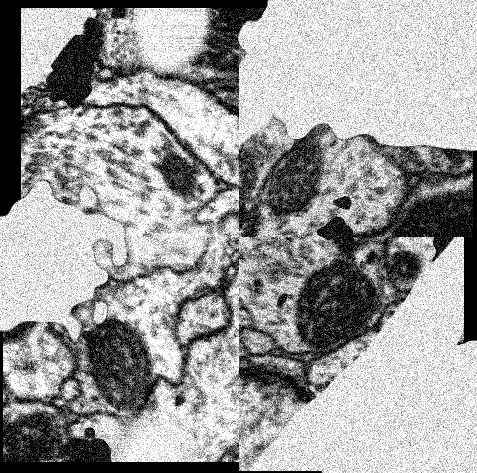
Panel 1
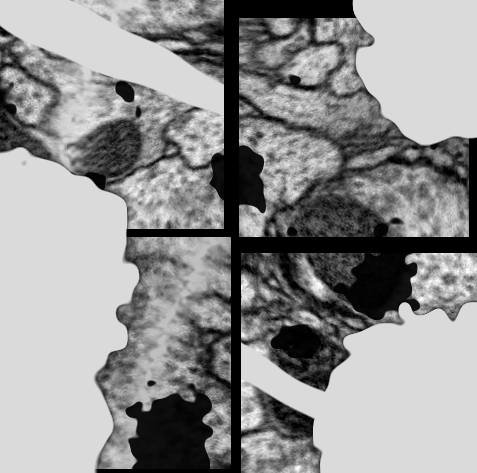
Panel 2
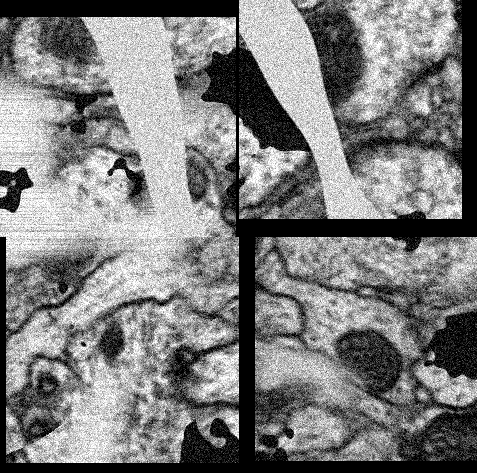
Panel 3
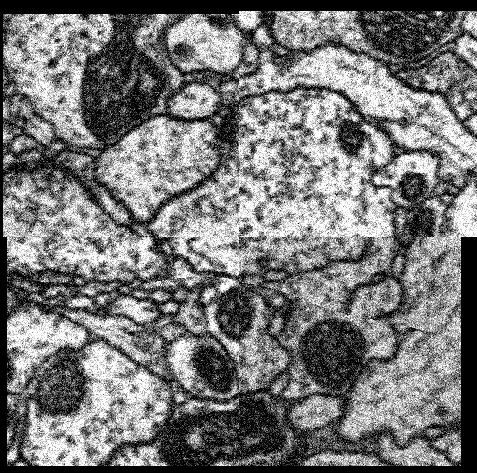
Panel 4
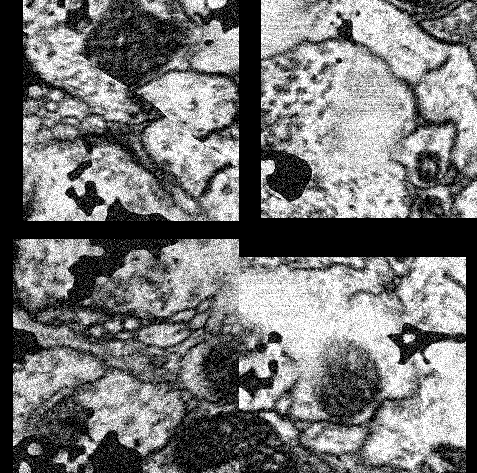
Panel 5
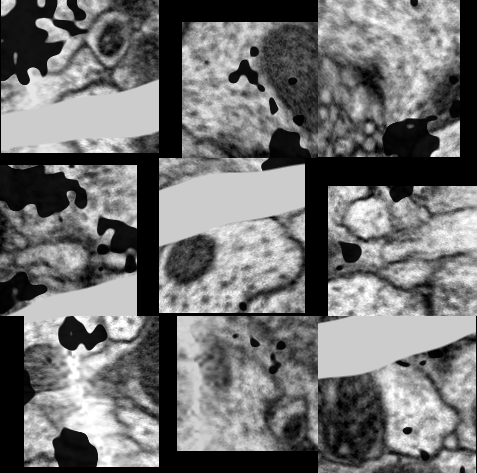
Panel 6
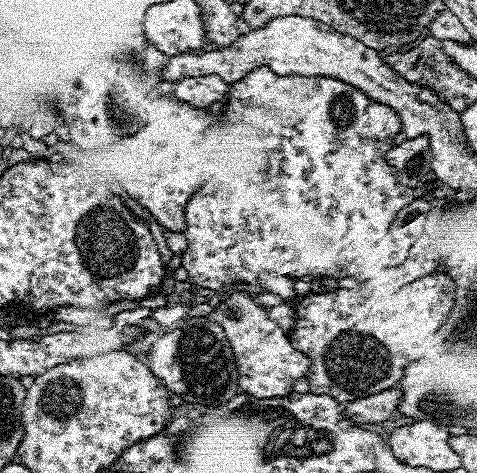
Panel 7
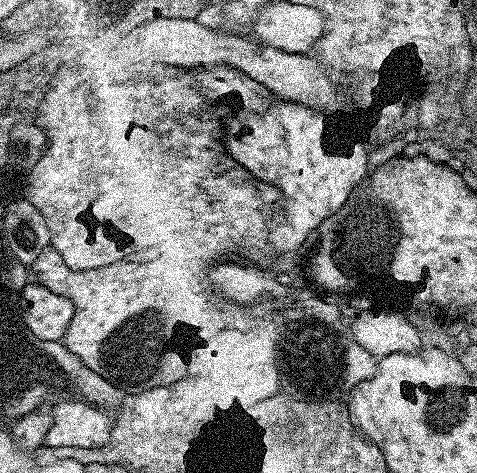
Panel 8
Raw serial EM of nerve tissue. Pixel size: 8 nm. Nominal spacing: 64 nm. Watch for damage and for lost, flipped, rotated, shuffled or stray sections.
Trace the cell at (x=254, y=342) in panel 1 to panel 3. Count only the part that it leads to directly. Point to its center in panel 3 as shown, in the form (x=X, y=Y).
(x=418, y=100)

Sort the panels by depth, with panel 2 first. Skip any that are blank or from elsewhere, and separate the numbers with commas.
2, 8, 6, 7, 3, 5, 4, 1

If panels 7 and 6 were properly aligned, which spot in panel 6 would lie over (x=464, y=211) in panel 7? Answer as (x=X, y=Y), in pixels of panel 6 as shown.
(x=128, y=31)

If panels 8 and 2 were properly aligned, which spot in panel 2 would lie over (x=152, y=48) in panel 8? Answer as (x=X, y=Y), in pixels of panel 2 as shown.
(x=159, y=243)

